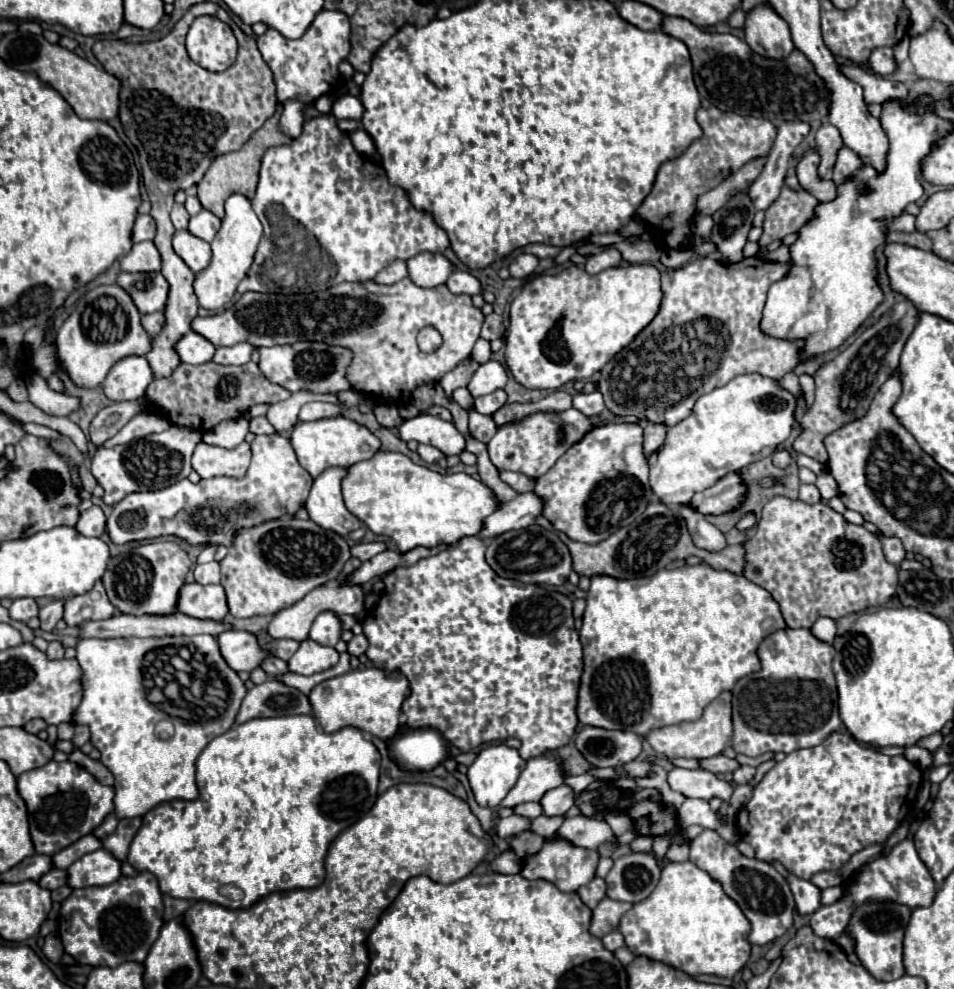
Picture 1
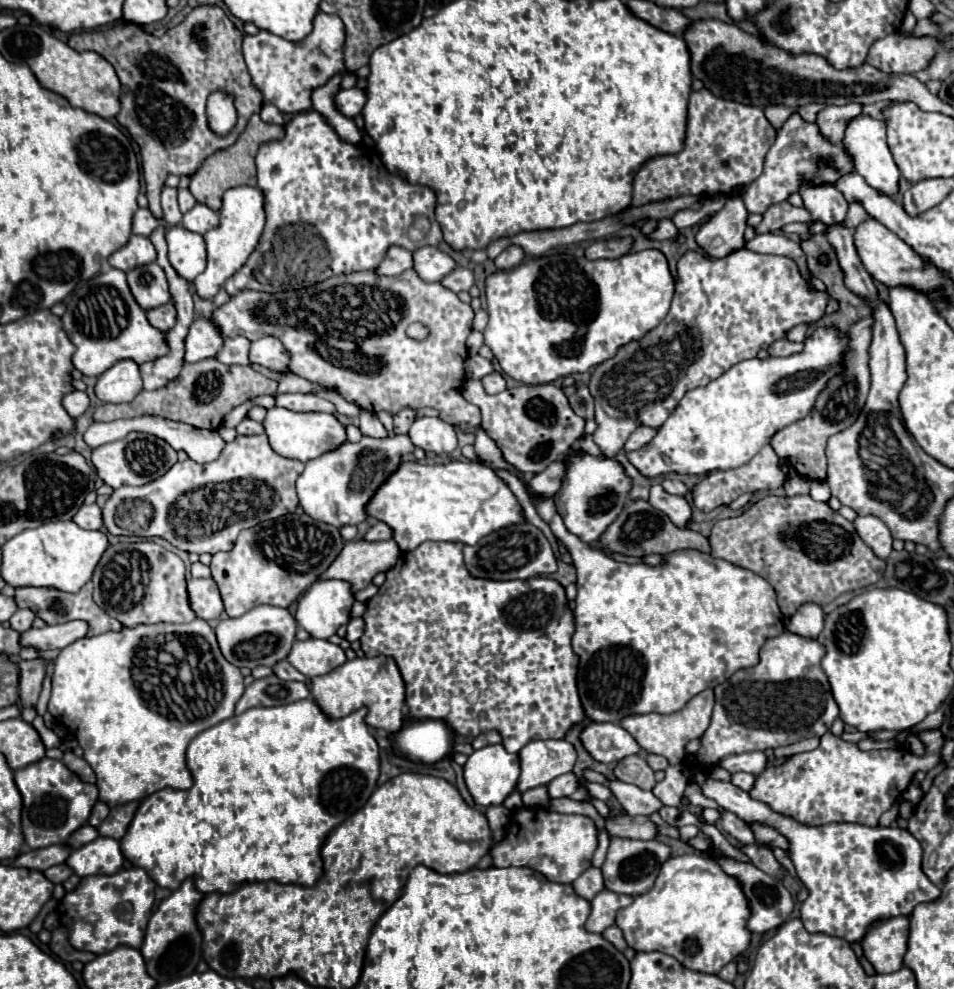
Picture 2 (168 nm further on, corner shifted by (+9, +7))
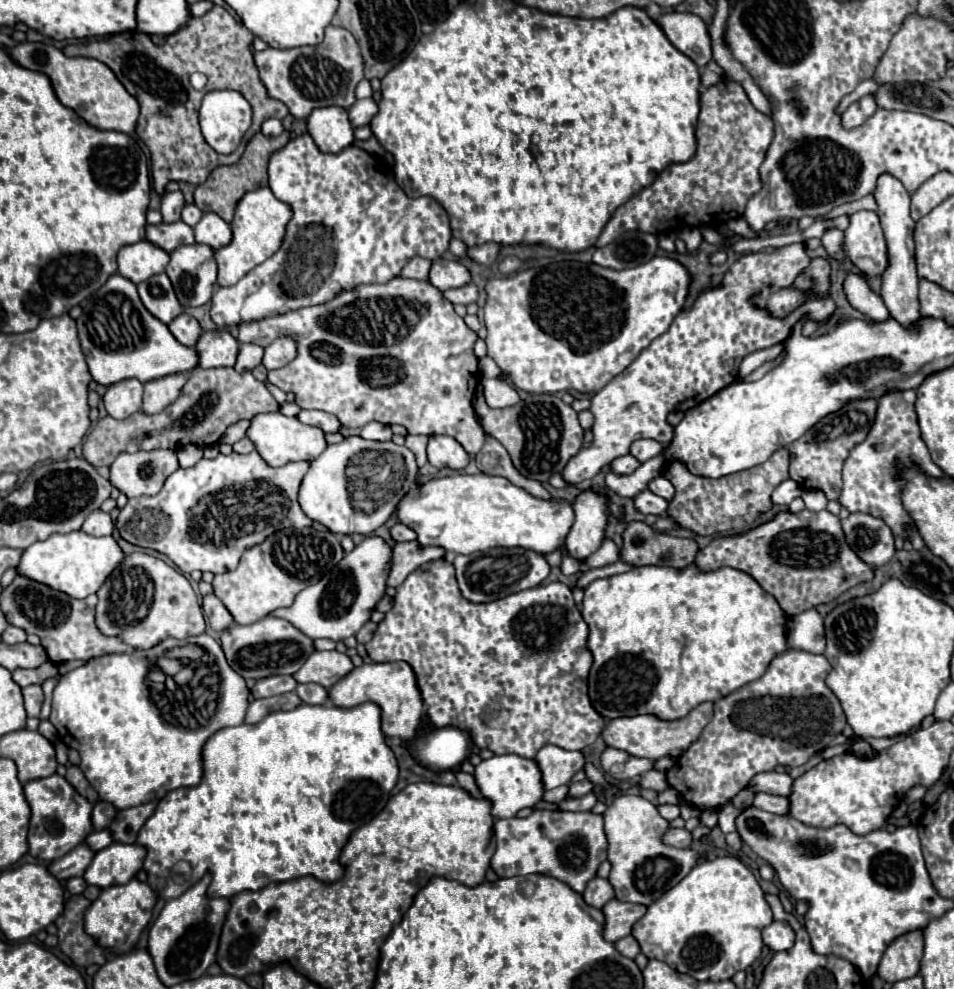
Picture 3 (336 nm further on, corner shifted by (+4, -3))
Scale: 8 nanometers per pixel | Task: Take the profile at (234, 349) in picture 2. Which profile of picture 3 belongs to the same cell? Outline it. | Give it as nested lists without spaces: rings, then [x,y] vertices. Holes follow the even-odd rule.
[[[240,344],[240,352],[238,352],[238,360],[236,360],[234,370],[238,370],[238,372],[252,370],[254,366],[258,366],[262,362],[262,354],[264,354],[264,350],[260,346]]]

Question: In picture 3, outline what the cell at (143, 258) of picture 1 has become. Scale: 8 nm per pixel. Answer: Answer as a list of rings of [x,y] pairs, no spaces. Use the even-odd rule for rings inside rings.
[[[140,240],[136,244],[124,246],[118,252],[118,272],[124,278],[138,284],[154,274],[164,272],[168,260],[170,260],[168,252],[164,252],[162,248],[158,248],[146,240]]]

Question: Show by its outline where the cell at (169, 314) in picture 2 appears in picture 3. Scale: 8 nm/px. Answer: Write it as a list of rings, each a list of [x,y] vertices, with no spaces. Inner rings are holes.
[[[182,312],[178,318],[174,318],[170,324],[168,324],[168,330],[174,334],[174,338],[184,344],[184,346],[194,346],[194,342],[198,342],[200,334],[202,334],[202,328],[200,324],[190,318],[186,312]]]

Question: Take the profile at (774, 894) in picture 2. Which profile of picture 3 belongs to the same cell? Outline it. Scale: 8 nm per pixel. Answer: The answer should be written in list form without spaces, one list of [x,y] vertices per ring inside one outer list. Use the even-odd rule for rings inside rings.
[[[774,920],[768,928],[762,930],[762,940],[774,952],[788,950],[794,944],[794,930],[790,928],[788,922]]]

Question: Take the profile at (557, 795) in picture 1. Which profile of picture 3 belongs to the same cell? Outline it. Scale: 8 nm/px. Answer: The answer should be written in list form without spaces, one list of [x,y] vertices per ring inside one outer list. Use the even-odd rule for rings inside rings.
[[[588,778],[582,782],[572,782],[572,784],[568,784],[568,798],[582,798],[588,792],[592,792],[592,788],[594,788],[594,784]]]

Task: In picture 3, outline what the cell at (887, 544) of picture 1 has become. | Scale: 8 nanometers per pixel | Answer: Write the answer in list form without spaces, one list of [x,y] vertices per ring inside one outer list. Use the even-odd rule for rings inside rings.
[[[856,512],[842,520],[842,528],[852,550],[866,564],[878,568],[892,560],[896,552],[894,536],[892,536],[892,530],[880,518]]]

